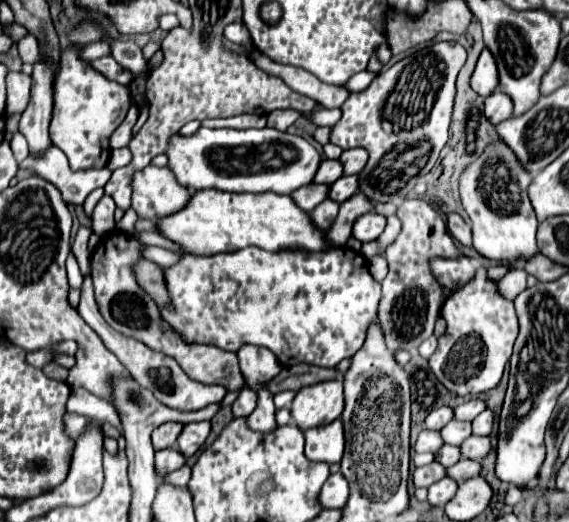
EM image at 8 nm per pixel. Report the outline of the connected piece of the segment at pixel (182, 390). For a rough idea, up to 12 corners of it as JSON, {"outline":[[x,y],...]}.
{"outline":[[89,275],[77,311],[163,405],[197,411],[225,397],[169,355],[119,335],[99,315]]}

